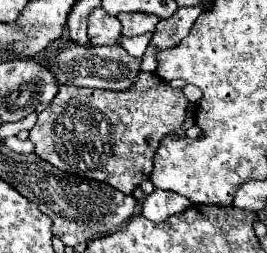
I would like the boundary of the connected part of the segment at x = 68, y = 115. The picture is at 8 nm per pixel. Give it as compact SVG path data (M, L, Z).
M140 72L136 82L130 86L130 90L122 90L122 92L64 86L58 90L50 108L38 114L36 126L30 130L30 140L36 146L36 154L42 160L56 166L58 170L64 170L74 176L100 180L110 186L116 186L118 190L124 190L124 194L130 194L136 186L140 186L144 180L150 178L152 158L158 148L158 142L166 134L182 126L186 118L186 106L188 100L184 92L172 88L168 82L164 82L152 72Z

